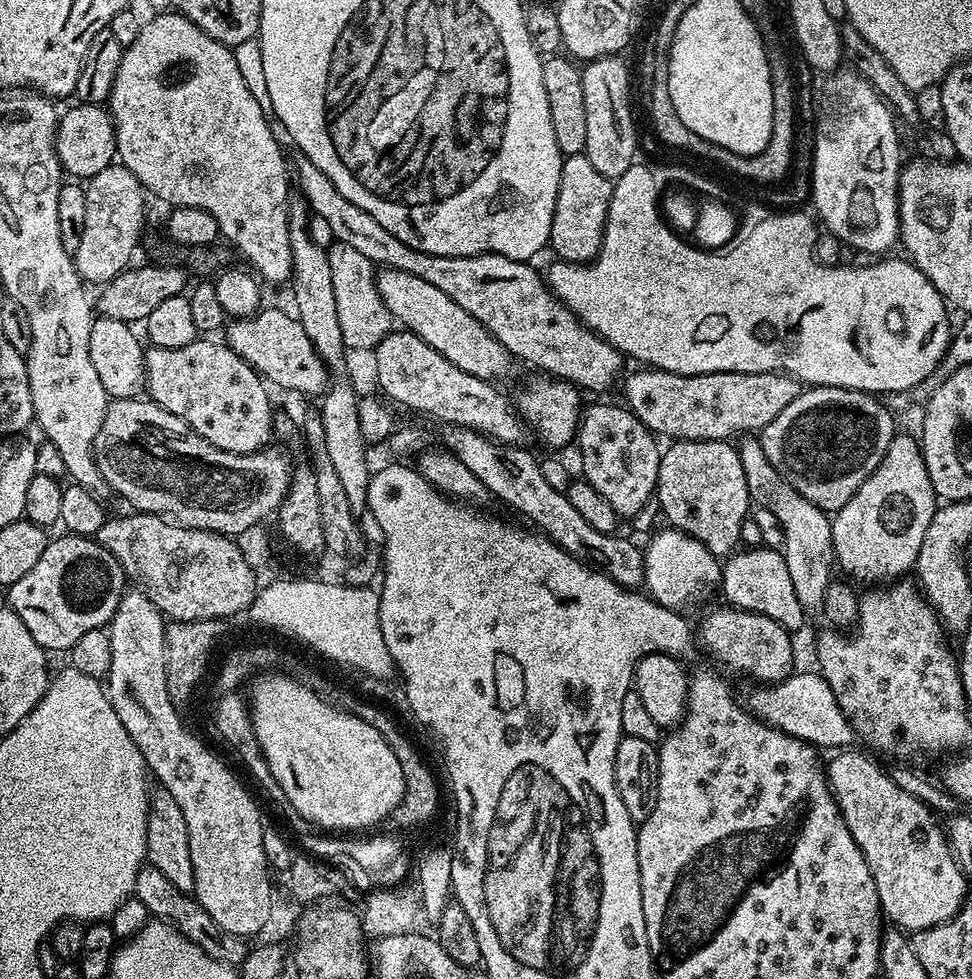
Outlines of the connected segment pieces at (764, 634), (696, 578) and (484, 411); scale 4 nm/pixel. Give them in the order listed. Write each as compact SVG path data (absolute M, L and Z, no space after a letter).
M723 606L716 608L704 621L698 624L698 644L705 648L720 664L725 664L732 672L745 672L752 682L779 682L792 675L792 640L789 631L783 628L774 618L762 613L744 612L740 608Z
M664 526L661 532L656 532L649 542L648 548L643 549L644 554L644 582L643 587L647 595L651 596L656 603L661 604L663 608L669 608L672 612L683 613L684 608L692 608L695 604L703 602L707 596L717 595L721 587L721 561L712 551L698 538L694 538L685 532L679 532L671 526Z
M391 330L375 346L376 380L393 405L402 404L424 416L433 416L444 426L469 428L481 432L497 444L519 445L522 421L513 405L499 392L495 383L474 378L466 370L458 370L450 358L442 358L434 346L426 346L422 338L407 330Z

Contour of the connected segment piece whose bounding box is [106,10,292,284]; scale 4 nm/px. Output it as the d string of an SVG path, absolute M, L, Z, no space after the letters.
M167 10L161 11L159 14L153 15L156 16L152 21L141 23L140 33L138 38L134 38L134 42L130 45L127 45L124 49L124 53L120 58L120 65L118 66L118 74L114 78L114 86L112 87L112 93L109 94L106 101L106 107L112 117L112 124L116 128L116 155L118 157L119 163L126 166L126 170L130 170L130 174L134 174L134 178L138 178L138 182L143 186L149 193L152 192L160 200L165 200L168 203L168 206L175 207L198 207L207 212L210 215L213 215L217 220L217 226L219 228L219 235L225 240L228 239L246 259L249 260L252 265L250 265L251 271L255 273L261 281L266 282L266 280L273 280L274 283L280 284L283 282L291 281L292 279L292 255L290 254L290 238L288 230L288 209L286 205L289 203L290 195L288 196L288 182L290 186L290 166L284 162L284 152L280 149L280 144L276 141L276 136L272 133L272 128L270 125L269 117L264 116L261 106L258 104L254 95L251 94L250 89L246 86L246 81L242 78L242 73L238 70L238 62L235 61L235 54L233 49L229 45L218 42L201 30L198 26L194 26L194 22L190 22L181 12L170 12Z

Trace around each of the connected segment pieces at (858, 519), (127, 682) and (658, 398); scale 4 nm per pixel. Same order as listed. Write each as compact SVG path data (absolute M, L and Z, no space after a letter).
M897 434L893 436L882 462L858 486L854 498L846 502L831 517L833 554L835 563L853 581L861 580L862 583L876 582L880 578L885 580L895 579L897 576L908 574L915 569L918 550L922 550L922 538L926 538L926 526L930 526L930 518L934 518L938 507L938 497L934 486L930 482L930 474L926 470L924 454L920 451L920 442L915 435L903 436Z
M139 590L125 591L124 596L118 602L118 610L114 614L112 623L107 625L106 631L110 638L110 670L106 677L106 691L108 701L114 706L114 710L118 714L118 718L122 718L122 726L126 726L126 734L130 734L130 738L138 746L138 750L142 754L144 763L148 765L148 771L153 777L158 779L159 787L165 788L174 798L174 802L178 802L179 808L182 810L183 816L186 818L186 834L190 834L190 862L194 866L194 895L206 910L206 914L210 914L213 925L218 929L221 928L221 933L230 936L242 936L245 938L253 938L268 924L268 919L272 916L272 880L268 877L268 852L269 849L263 842L263 830L266 825L266 820L260 817L260 808L256 805L256 800L250 793L244 789L244 784L180 721L177 705L172 704L170 694L166 690L166 660L167 646L165 644L165 625L166 617L164 613L159 612L154 606L154 602L150 602L150 598L146 598L146 594Z
M644 366L639 369L641 372L632 372L628 377L625 375L624 380L624 397L623 403L628 409L645 424L653 434L659 434L661 437L672 436L673 441L677 440L726 440L731 441L732 435L737 434L756 434L760 429L765 428L770 422L774 422L774 418L778 418L778 414L782 414L782 410L786 410L786 406L790 406L790 402L794 402L794 398L798 398L798 394L802 391L800 381L794 377L788 376L785 372L759 372L758 374L746 374L745 372L715 372L714 374L698 374L697 376L683 376L682 374L674 374L673 372L662 372L658 368Z

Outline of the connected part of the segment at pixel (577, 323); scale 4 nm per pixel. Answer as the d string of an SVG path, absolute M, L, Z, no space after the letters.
M303 158L297 160L296 166L294 164L294 182L295 185L297 182L300 188L299 195L310 209L311 215L315 219L317 216L332 231L331 239L333 241L354 246L355 250L364 254L380 268L406 270L406 274L414 274L414 278L422 278L424 281L438 286L438 290L442 290L442 294L447 294L454 302L458 302L458 306L462 306L462 310L466 310L466 314L474 314L474 318L478 318L478 322L482 322L482 326L486 326L486 330L490 330L490 334L494 334L498 338L498 342L502 342L502 346L506 346L506 350L513 358L517 361L529 360L541 373L575 384L577 389L583 390L585 393L587 393L586 391L604 392L615 382L616 375L618 375L618 380L621 375L620 367L626 363L625 357L615 346L603 340L598 333L593 332L587 324L584 324L552 292L545 277L541 273L539 276L531 268L533 266L531 263L506 258L502 254L493 252L477 256L422 254L422 250L414 250L414 246L406 246L406 242L398 242L398 238L394 238L394 234L390 234L390 230L385 230L380 223L374 222L374 218L370 218L370 214L366 214L366 210L362 210L362 206L354 206L354 202L350 202L350 198L342 198L342 194L338 194L338 190L334 186L334 182L330 182L330 178L326 178L326 174L322 174L322 170L318 170L318 166L314 166L312 162Z

